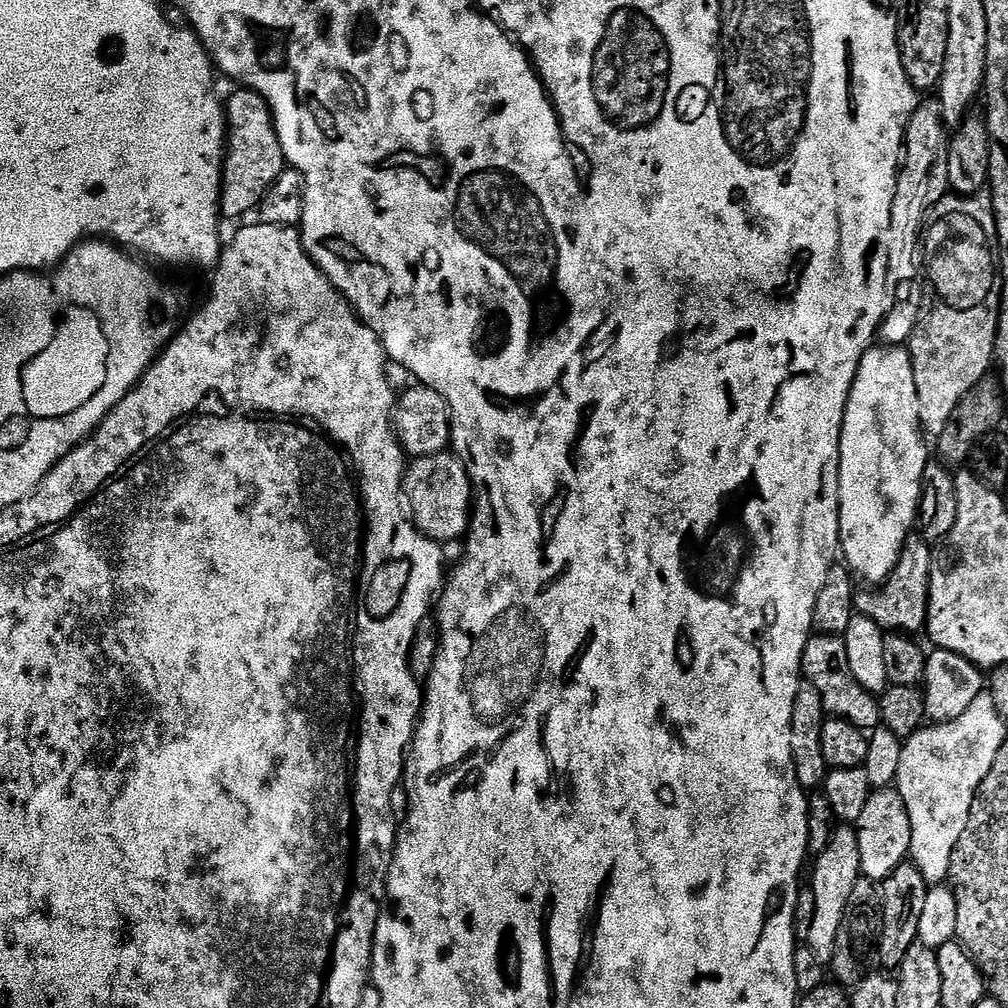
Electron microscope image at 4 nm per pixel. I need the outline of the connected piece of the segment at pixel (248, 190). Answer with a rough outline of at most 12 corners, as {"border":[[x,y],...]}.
{"border":[[263,96],[226,100],[225,217],[255,213],[286,161]]}

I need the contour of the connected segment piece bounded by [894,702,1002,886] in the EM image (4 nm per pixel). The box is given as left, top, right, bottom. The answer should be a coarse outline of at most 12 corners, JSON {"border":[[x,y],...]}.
{"border":[[977,702],[903,741],[911,863],[949,879],[1002,719]]}

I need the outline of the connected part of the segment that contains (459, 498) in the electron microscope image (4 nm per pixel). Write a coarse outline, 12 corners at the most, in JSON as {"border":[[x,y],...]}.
{"border":[[451,451],[413,459],[406,507],[432,542],[470,527],[472,479]]}

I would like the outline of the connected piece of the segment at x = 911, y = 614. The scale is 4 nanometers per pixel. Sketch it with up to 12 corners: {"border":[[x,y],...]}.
{"border":[[909,533],[882,587],[855,608],[885,632],[927,625],[934,552]]}

